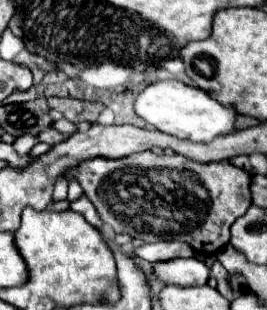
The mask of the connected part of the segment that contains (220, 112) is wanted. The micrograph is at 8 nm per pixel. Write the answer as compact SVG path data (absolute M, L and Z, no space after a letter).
M156 81L148 85L136 99L136 113L158 131L188 139L194 143L210 143L216 137L236 131L238 111L234 105L222 105L208 91L186 85L182 81Z

